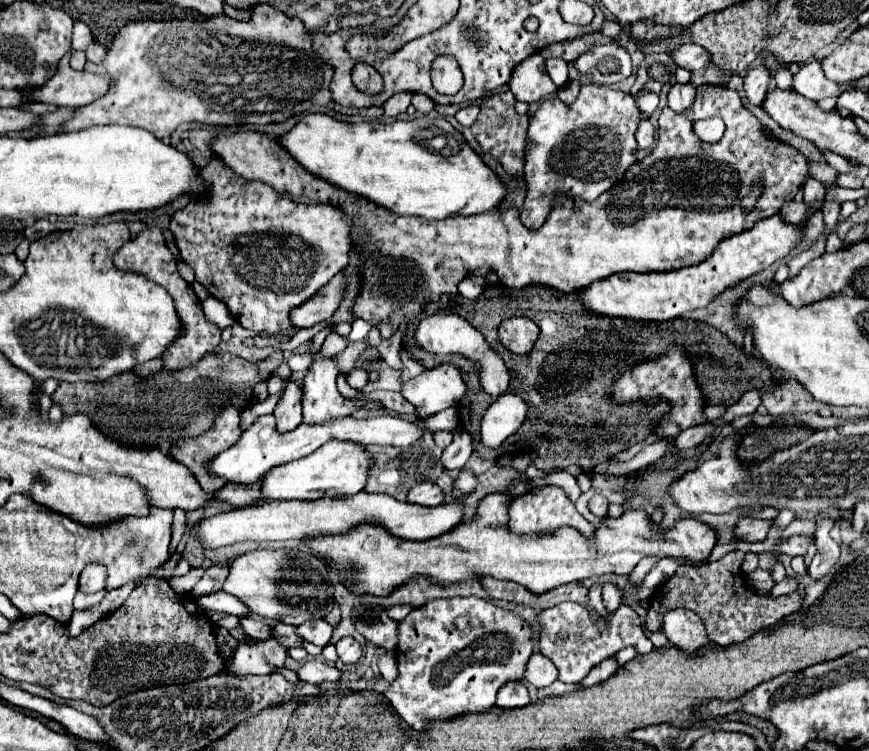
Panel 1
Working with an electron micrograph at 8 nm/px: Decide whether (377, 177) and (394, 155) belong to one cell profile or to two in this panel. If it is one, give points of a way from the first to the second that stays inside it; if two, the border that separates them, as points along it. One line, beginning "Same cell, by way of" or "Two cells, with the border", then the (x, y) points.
Same cell, by way of (376, 176)

